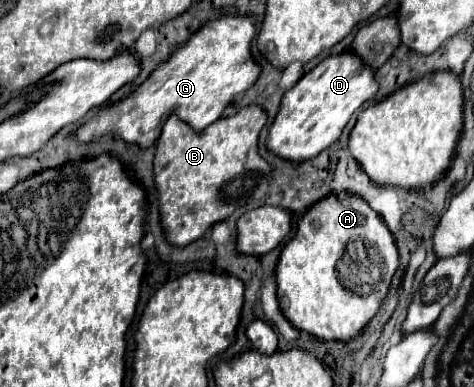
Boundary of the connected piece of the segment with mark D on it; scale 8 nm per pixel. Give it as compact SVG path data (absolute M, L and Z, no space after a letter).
M351 51L341 55L331 55L321 61L315 69L305 73L281 99L281 107L273 125L269 127L265 147L273 155L301 163L317 157L323 149L335 143L349 123L351 115L377 93L375 71L371 71L357 55Z

